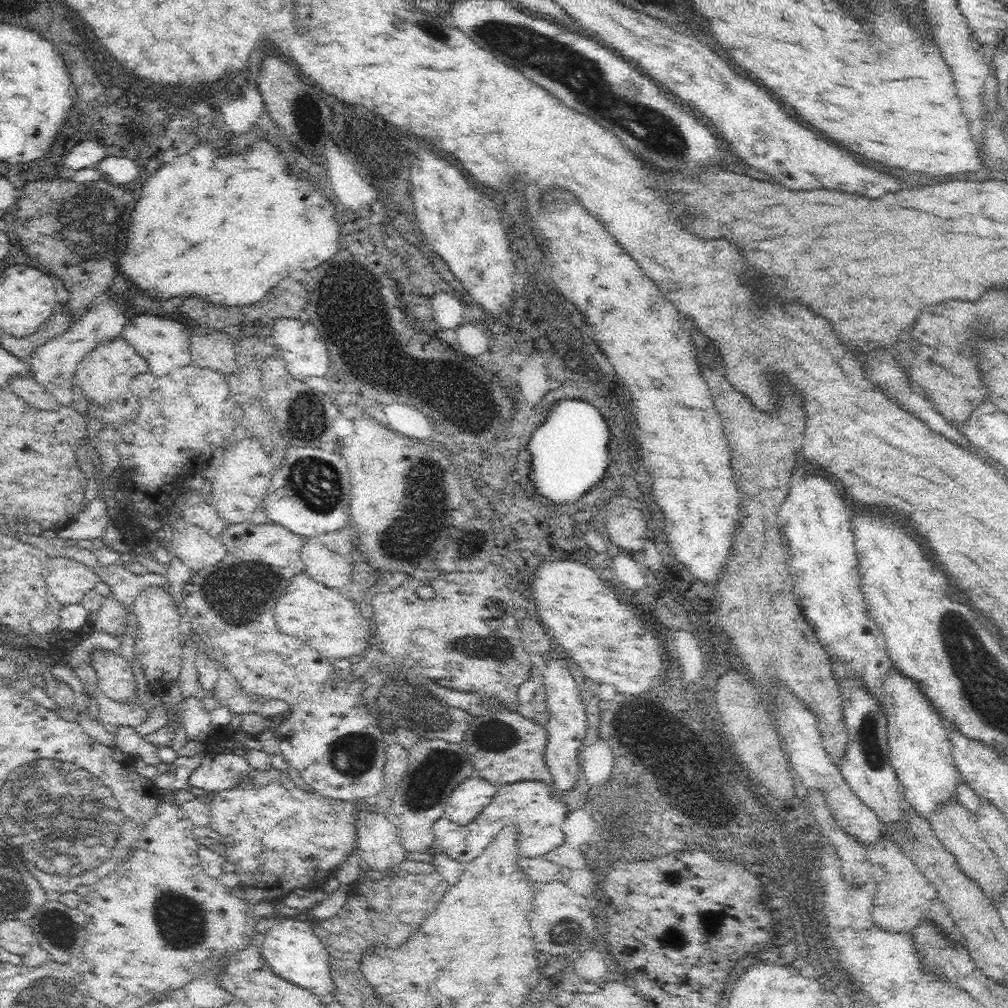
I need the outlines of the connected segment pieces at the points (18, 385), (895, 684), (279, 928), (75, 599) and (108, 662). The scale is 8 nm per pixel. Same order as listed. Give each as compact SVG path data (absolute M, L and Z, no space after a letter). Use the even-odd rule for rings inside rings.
M31 376L15 377L8 383L7 388L42 411L56 411L62 407L53 394Z
M892 668L883 684L881 702L887 720L890 763L896 772L904 799L918 815L928 818L932 811L956 796L961 778L951 755L949 727L916 682Z
M289 916L279 917L266 934L260 954L266 959L270 969L280 977L311 990L324 1005L334 1000L336 987L330 976L330 959L326 945L314 933L312 924Z
M72 557L50 559L42 574L50 595L63 605L80 603L83 596L101 582L94 568Z
M97 648L92 651L98 691L112 700L132 703L136 697L136 680L131 665L117 651Z

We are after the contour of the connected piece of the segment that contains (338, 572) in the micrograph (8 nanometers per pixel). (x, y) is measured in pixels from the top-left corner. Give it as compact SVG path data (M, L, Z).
M312 538L306 540L298 554L305 566L304 572L324 586L342 588L351 584L351 557L330 551L324 543L316 543Z

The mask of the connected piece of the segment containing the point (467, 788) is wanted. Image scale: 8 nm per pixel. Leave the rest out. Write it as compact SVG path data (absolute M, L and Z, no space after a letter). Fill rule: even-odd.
M468 778L456 786L448 798L443 816L460 826L469 824L488 806L498 786L484 778Z

